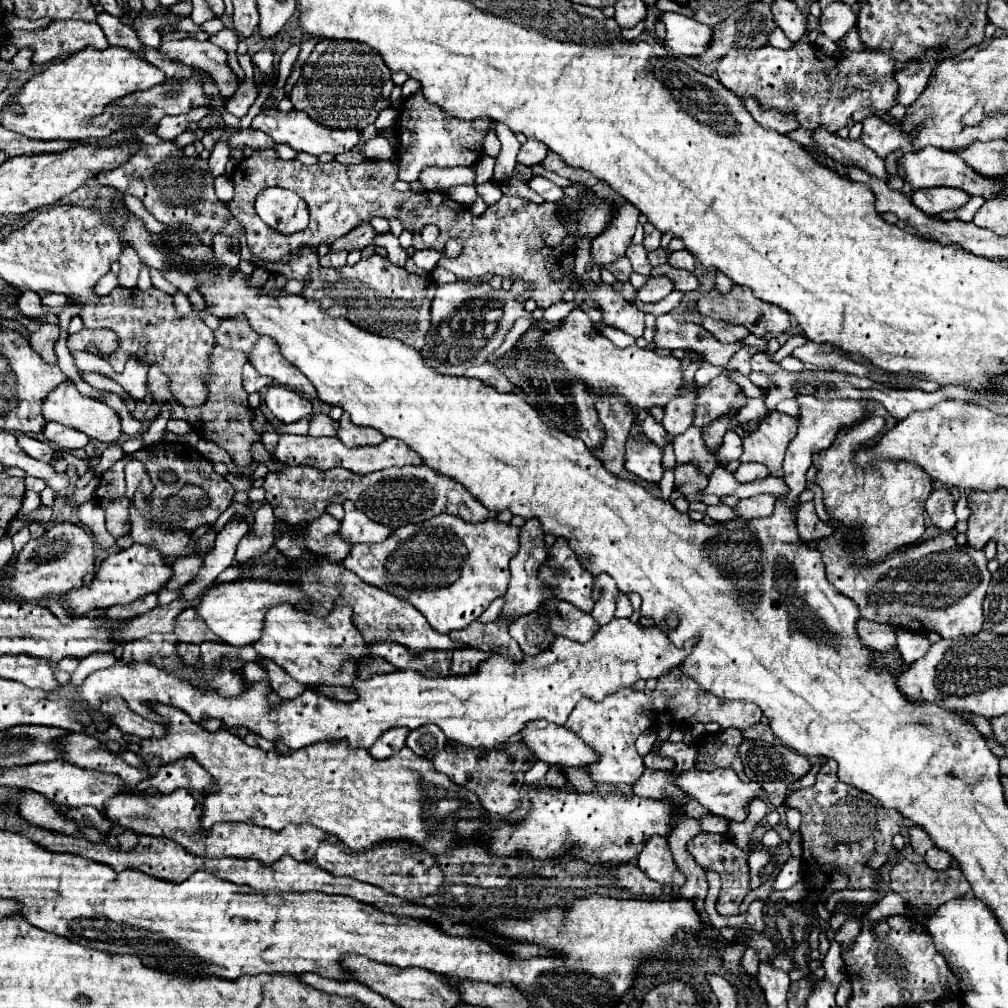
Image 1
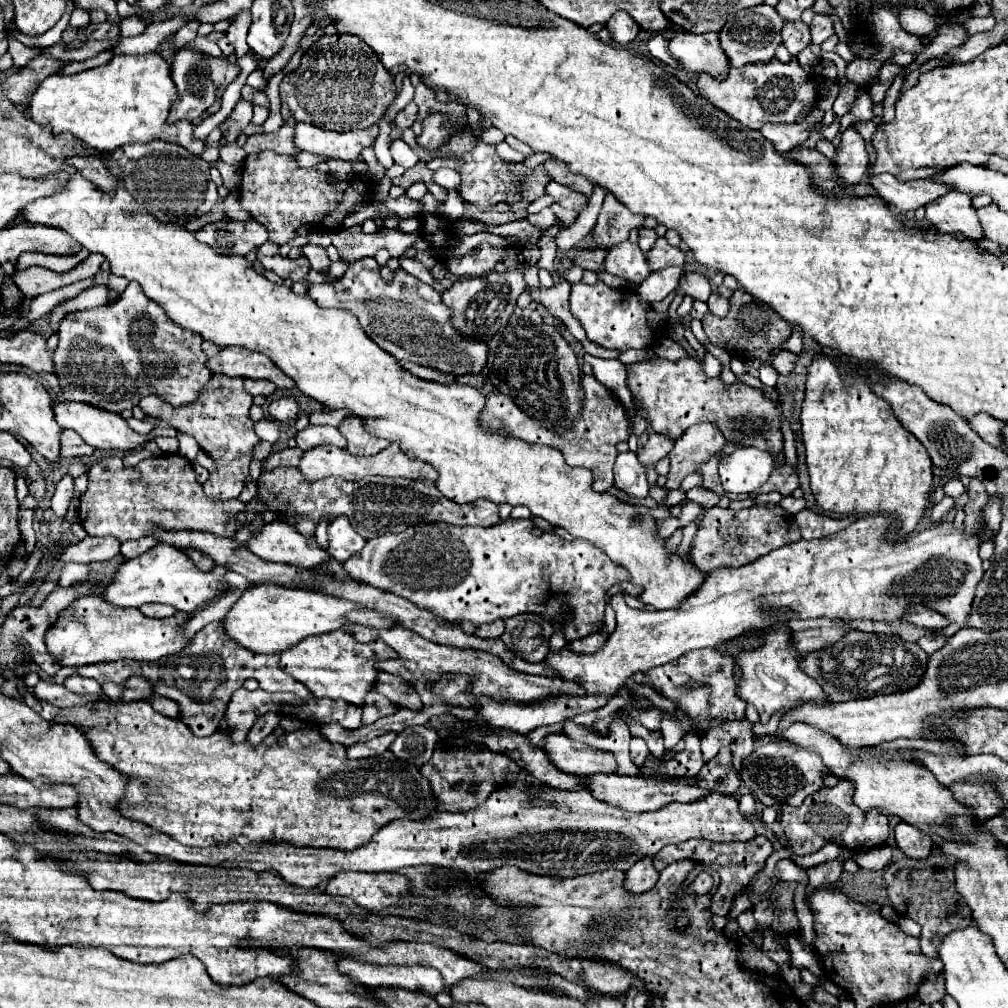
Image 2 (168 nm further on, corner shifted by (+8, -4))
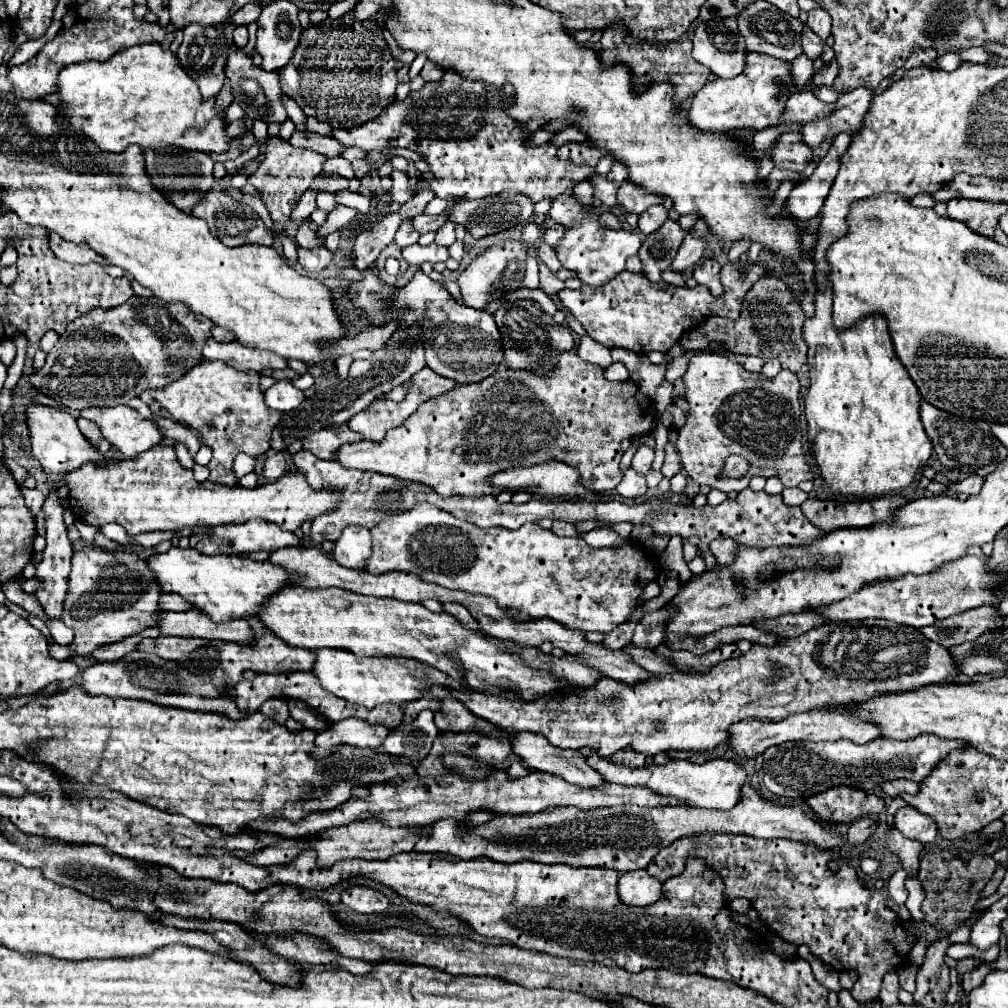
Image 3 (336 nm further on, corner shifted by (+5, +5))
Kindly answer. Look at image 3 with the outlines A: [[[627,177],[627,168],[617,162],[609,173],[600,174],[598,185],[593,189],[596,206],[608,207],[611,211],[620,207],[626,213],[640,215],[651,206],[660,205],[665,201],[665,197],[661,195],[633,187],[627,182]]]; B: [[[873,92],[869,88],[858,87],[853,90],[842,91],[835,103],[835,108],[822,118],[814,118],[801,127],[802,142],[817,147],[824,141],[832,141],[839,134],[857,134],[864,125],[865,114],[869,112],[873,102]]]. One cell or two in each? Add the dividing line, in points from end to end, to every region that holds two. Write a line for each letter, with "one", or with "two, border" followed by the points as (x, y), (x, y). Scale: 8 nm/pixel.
A: two, border (626, 182), (616, 191), (616, 199), (619, 206)
B: one

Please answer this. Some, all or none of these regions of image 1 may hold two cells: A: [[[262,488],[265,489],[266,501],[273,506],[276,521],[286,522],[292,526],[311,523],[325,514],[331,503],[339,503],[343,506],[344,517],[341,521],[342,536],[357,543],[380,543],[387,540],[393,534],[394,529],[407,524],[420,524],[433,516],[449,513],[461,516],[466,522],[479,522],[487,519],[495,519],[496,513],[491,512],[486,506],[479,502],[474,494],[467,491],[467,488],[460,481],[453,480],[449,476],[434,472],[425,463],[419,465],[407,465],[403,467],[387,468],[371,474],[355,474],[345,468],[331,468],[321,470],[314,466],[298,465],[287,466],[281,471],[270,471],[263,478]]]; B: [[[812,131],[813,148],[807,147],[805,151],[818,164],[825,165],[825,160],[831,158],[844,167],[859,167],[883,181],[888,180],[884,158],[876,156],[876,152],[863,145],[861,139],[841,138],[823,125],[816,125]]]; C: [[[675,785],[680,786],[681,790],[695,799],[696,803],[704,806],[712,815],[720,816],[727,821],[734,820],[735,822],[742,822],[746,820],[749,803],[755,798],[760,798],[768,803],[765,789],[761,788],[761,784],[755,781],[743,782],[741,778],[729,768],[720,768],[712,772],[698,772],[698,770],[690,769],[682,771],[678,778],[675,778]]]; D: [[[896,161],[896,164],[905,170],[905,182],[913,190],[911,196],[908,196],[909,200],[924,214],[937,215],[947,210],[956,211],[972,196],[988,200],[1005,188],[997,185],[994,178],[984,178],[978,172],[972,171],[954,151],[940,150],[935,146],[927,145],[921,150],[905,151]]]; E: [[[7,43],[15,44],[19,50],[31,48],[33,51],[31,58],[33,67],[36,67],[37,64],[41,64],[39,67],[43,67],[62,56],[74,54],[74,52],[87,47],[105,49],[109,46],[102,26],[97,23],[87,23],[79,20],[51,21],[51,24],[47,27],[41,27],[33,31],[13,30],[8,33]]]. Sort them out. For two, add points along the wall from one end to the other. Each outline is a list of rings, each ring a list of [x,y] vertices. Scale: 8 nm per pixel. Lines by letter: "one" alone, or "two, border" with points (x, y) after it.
A: two, border (342, 505), (350, 499), (371, 519), (379, 523), (388, 524), (393, 529)
B: one
C: one
D: two, border (913, 190), (922, 187), (952, 186), (964, 190), (970, 196)
E: one

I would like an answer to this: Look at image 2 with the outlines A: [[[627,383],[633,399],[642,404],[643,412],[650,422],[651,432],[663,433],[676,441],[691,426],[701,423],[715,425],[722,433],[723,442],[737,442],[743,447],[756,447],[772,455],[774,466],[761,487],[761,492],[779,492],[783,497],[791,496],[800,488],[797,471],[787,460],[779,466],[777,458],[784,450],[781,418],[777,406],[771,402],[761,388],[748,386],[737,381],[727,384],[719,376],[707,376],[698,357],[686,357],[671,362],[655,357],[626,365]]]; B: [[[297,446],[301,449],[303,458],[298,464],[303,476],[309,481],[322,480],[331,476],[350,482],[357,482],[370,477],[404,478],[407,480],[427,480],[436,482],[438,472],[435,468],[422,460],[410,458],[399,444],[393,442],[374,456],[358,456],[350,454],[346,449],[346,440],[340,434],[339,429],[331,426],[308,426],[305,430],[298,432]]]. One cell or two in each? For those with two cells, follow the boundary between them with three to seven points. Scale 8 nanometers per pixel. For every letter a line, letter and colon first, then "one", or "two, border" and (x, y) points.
A: one
B: two, border (345, 448), (337, 445), (323, 444), (304, 452)

